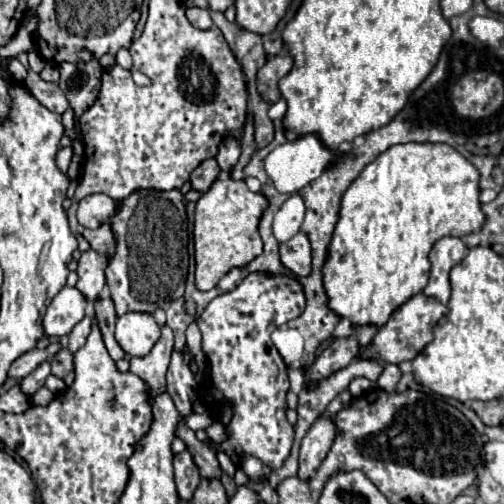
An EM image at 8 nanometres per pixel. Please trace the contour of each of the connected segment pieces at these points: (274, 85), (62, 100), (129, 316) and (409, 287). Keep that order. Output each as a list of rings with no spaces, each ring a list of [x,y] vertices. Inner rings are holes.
[[[290,53],[270,57],[268,63],[258,71],[258,91],[268,103],[276,103],[282,93],[278,89],[278,81],[292,69],[294,59]]]
[[[28,69],[28,77],[26,77],[26,87],[30,89],[30,93],[50,111],[54,113],[64,113],[68,109],[68,99],[64,97],[64,93],[60,91],[60,87],[56,83],[46,83],[40,79],[38,73],[34,73],[32,69]]]
[[[130,311],[118,317],[116,341],[122,345],[122,349],[128,355],[132,357],[148,355],[148,351],[154,347],[158,337],[160,337],[160,327],[150,313]]]
[[[404,143],[378,155],[378,159],[366,165],[342,195],[340,217],[322,267],[328,309],[352,323],[374,325],[378,329],[384,327],[400,305],[426,287],[430,273],[428,253],[432,245],[446,235],[462,237],[476,233],[482,227],[484,215],[480,211],[478,195],[476,167],[448,145]]]

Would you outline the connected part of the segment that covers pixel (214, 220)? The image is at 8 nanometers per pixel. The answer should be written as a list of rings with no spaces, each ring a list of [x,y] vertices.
[[[230,177],[216,179],[198,203],[194,219],[194,249],[196,249],[196,287],[210,291],[234,267],[246,267],[262,253],[262,239],[258,235],[258,221],[268,201],[260,193],[250,193],[244,181]]]

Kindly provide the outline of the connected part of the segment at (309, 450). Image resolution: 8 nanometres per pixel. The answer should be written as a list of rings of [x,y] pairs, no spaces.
[[[318,417],[316,423],[310,427],[310,431],[302,439],[300,447],[300,479],[312,479],[316,475],[316,469],[328,455],[332,443],[336,439],[336,423],[332,417]]]

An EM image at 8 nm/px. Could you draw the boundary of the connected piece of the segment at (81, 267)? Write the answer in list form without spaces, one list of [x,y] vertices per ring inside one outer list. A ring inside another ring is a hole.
[[[86,251],[82,253],[80,261],[78,261],[78,283],[76,283],[76,289],[92,303],[100,297],[104,285],[106,285],[106,265],[108,261],[98,255],[96,251]]]

